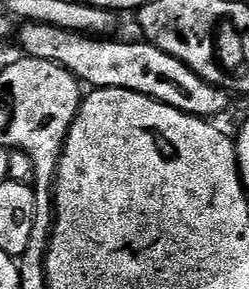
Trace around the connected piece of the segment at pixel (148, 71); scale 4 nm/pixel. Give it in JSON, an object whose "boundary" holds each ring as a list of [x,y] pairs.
{"boundary":[[[28,21],[20,24],[17,29],[17,41],[23,48],[22,52],[28,57],[37,57],[42,61],[52,61],[61,67],[70,70],[75,77],[78,77],[84,86],[91,89],[128,89],[137,91],[141,95],[151,97],[155,101],[160,101],[163,105],[173,107],[182,113],[188,113],[190,117],[202,117],[204,119],[215,119],[218,113],[223,113],[230,107],[233,101],[232,94],[226,89],[221,89],[217,85],[210,85],[203,78],[199,77],[181,59],[161,51],[157,46],[139,41],[111,41],[115,39],[100,39],[95,35],[84,35],[81,33],[71,33],[61,27],[49,27],[45,23]]]}

